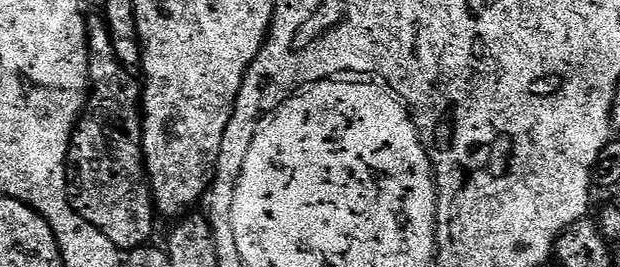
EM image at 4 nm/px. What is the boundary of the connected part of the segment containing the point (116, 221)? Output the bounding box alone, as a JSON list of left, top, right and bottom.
[65,16,155,251]

